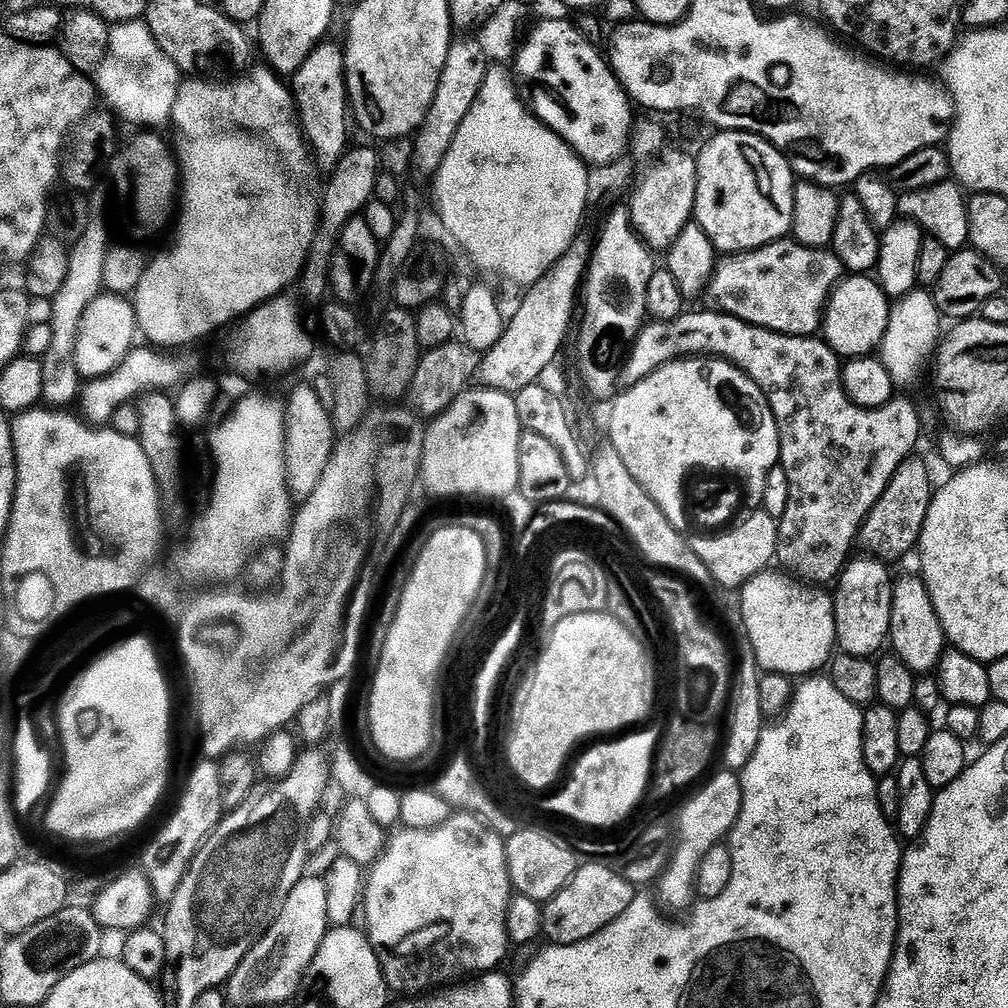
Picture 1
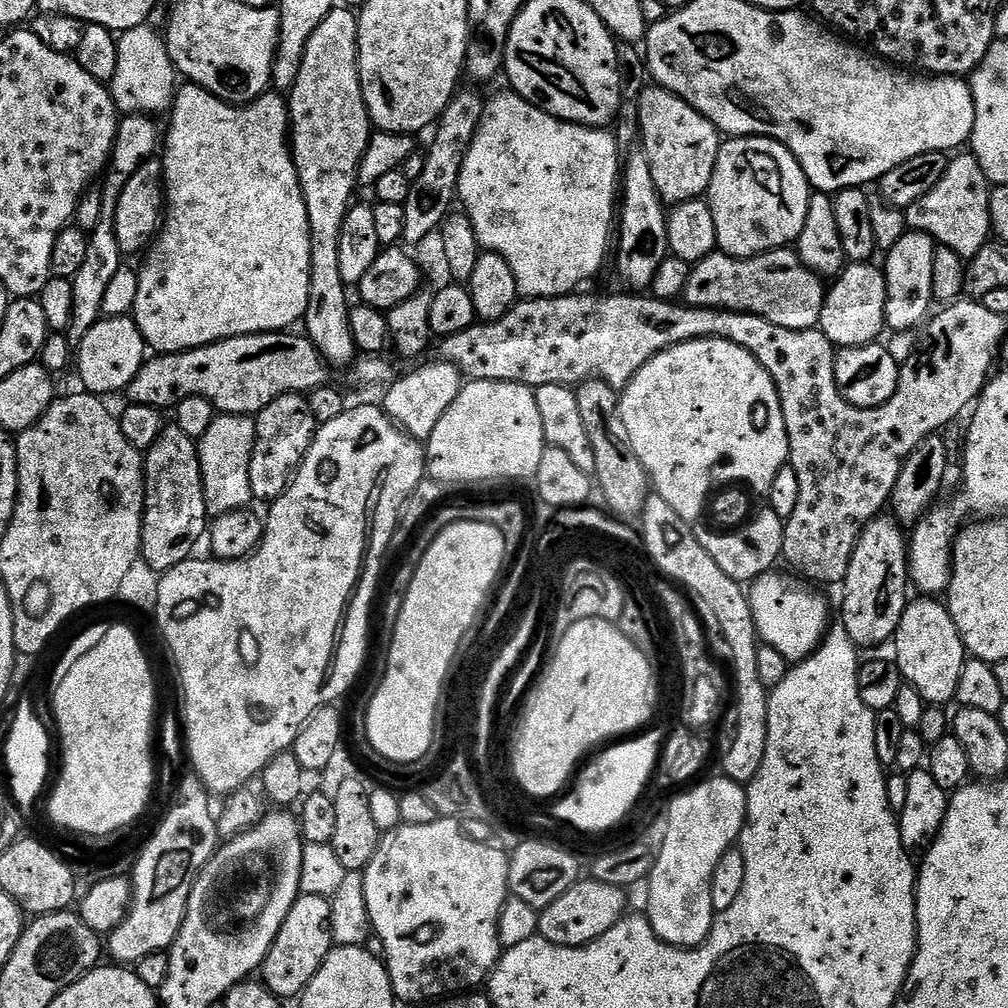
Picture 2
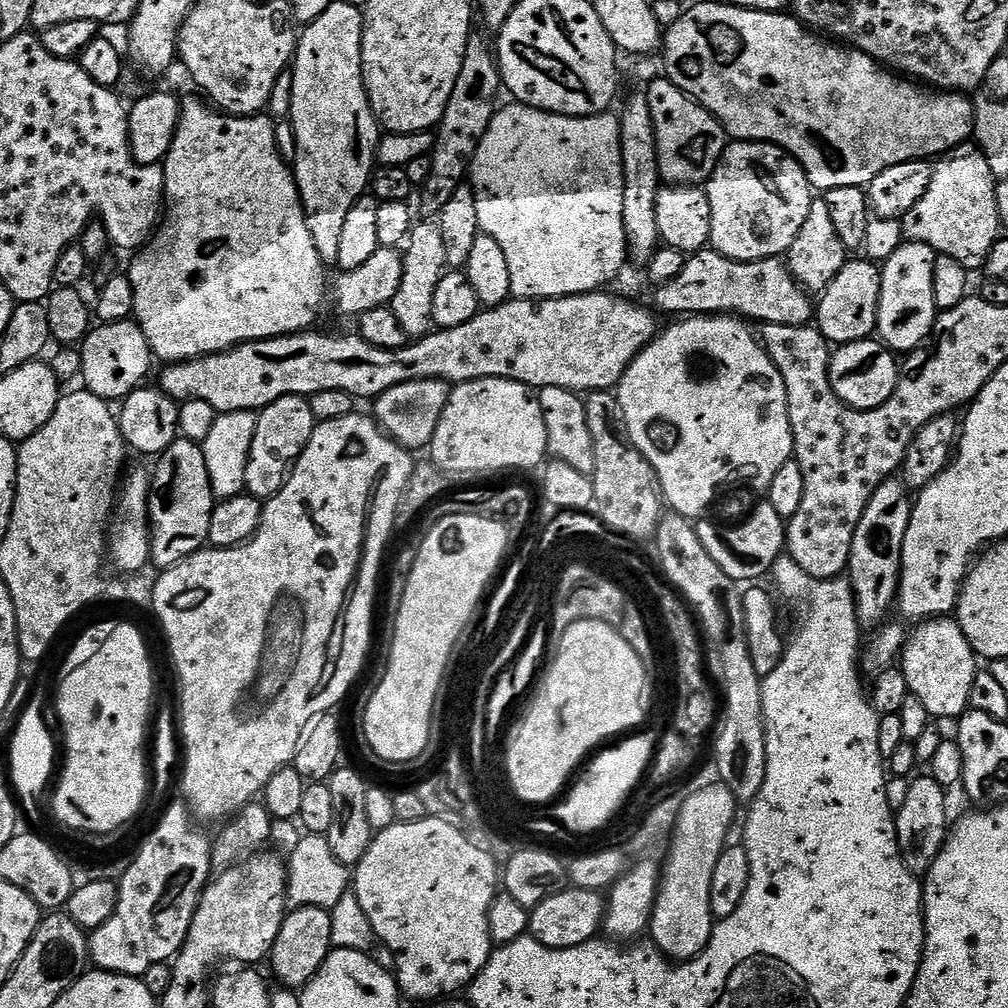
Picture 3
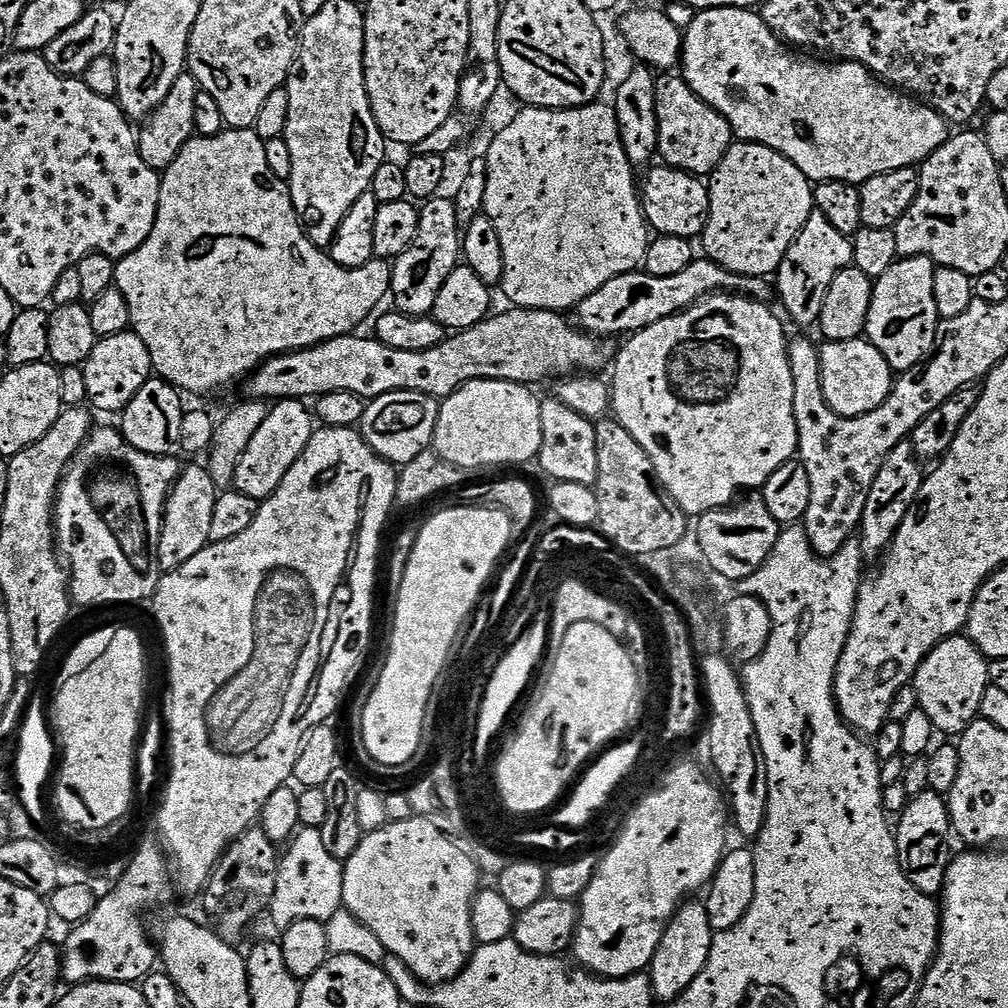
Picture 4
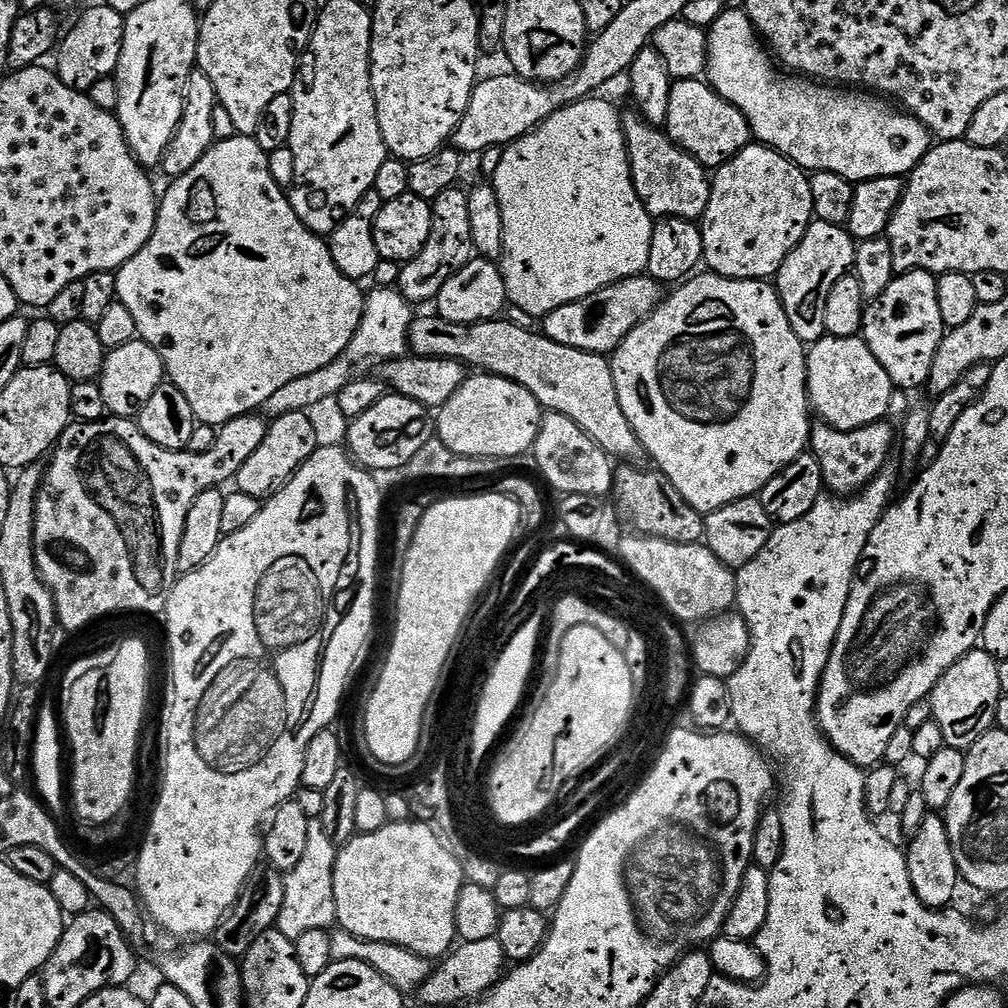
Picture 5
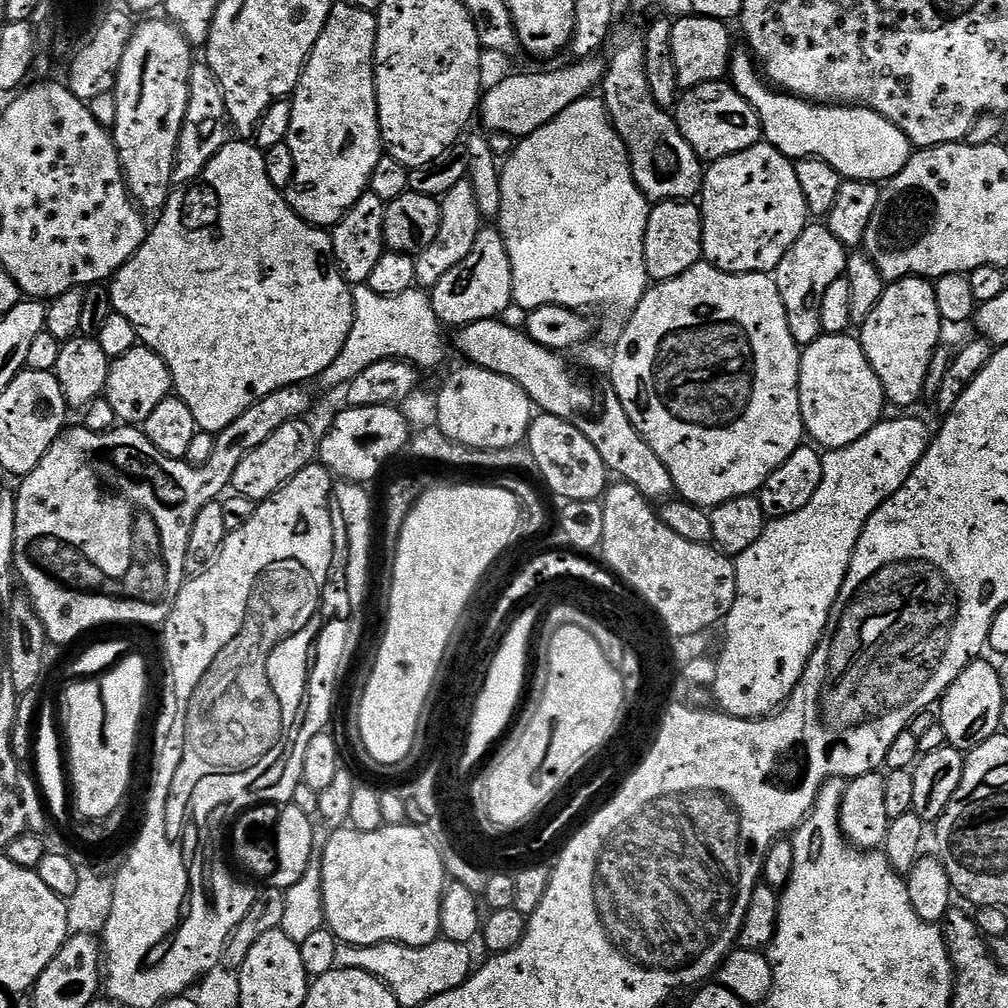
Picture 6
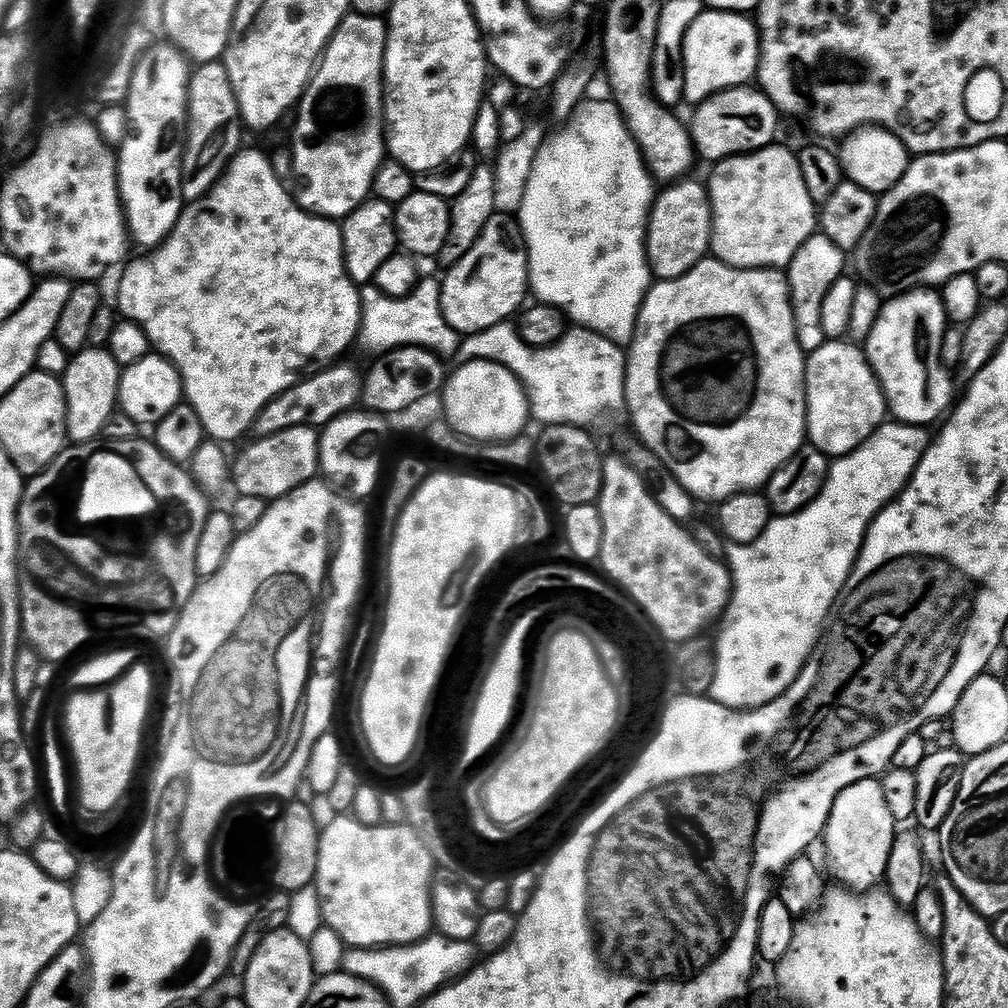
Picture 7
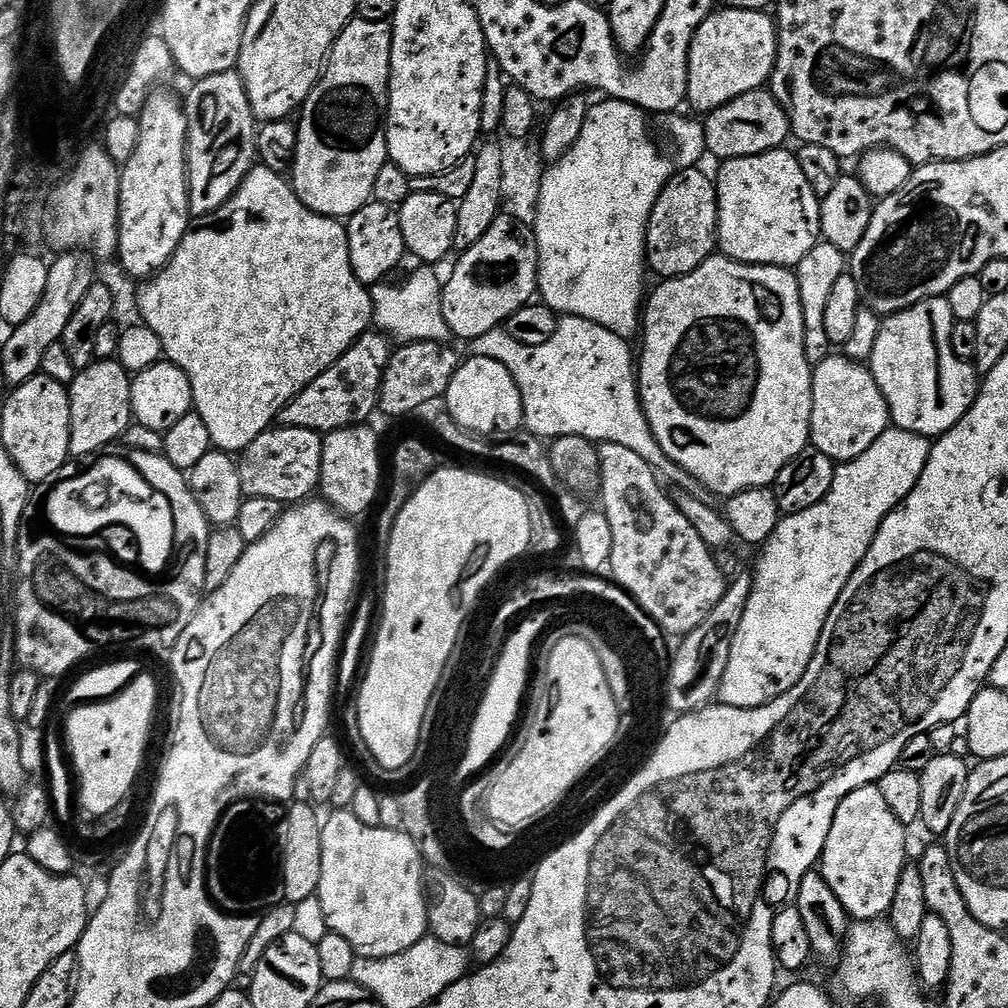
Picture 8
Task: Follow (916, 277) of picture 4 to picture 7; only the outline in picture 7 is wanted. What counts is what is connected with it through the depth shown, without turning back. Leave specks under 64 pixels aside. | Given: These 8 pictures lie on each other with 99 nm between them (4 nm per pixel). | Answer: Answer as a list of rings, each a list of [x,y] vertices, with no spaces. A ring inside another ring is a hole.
[[[913,290],[891,297],[874,322],[866,341],[866,355],[880,379],[889,413],[899,423],[932,426],[953,407],[954,380],[950,372],[940,368],[940,351],[944,348],[947,328],[950,321],[941,293],[936,290]]]

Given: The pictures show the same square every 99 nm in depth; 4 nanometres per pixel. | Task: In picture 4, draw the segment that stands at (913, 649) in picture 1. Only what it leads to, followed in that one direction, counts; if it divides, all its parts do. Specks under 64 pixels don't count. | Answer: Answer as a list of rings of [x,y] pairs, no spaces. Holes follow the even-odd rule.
[[[967,635],[947,636],[925,660],[921,662],[914,677],[919,709],[929,716],[937,733],[945,732],[945,737],[959,738],[977,719],[982,706],[982,694],[989,686],[989,661]]]

